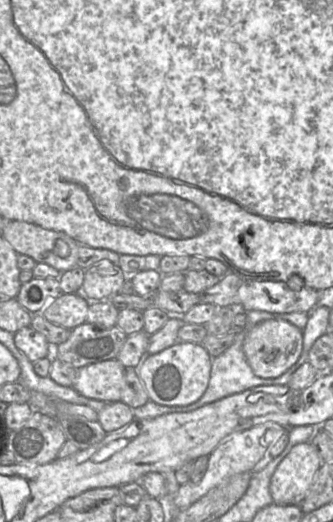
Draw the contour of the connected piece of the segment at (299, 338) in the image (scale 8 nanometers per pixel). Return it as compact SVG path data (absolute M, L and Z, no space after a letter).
M264 320L248 332L243 343L243 351L256 376L260 378L277 378L300 358L303 351L303 331L286 320Z

